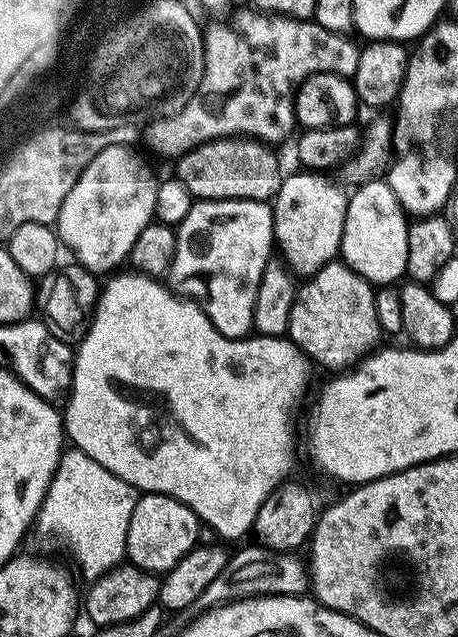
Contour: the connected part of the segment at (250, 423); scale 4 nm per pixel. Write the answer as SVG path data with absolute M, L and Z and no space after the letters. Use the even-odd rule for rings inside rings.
M131 274L120 276L108 285L104 284L99 293L97 307L90 318L88 331L83 336L74 352L72 366L72 391L66 397L62 408L64 431L70 434L70 440L80 451L85 452L98 466L106 466L122 482L130 482L140 494L173 496L192 511L196 519L210 522L216 529L221 541L240 540L251 533L256 526L258 510L262 510L262 502L270 498L272 491L285 483L292 472L292 463L296 460L296 411L308 392L308 383L312 380L314 365L307 354L299 346L284 336L249 335L243 340L226 338L210 322L210 318L193 300L185 300L176 295L167 283L150 276ZM201 400L208 404L212 400L212 412L188 412L188 404L196 404Z

